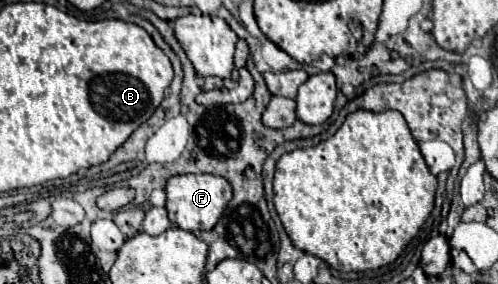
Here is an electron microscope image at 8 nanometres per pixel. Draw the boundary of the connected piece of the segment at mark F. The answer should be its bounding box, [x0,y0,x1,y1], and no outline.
[164,175,232,231]

